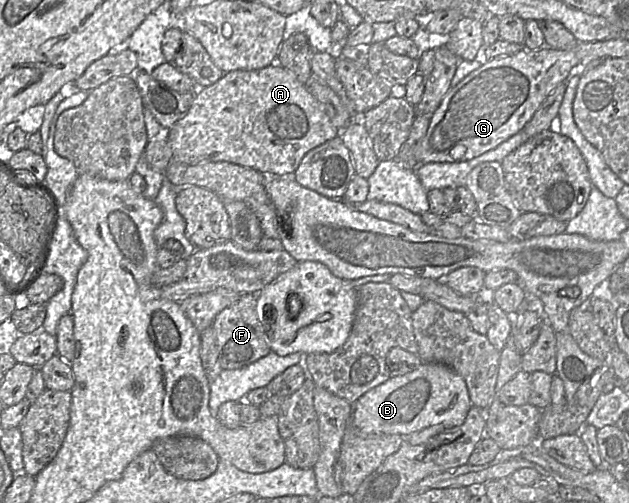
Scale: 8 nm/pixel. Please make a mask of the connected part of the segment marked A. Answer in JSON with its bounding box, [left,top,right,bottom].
[163,63,340,177]

